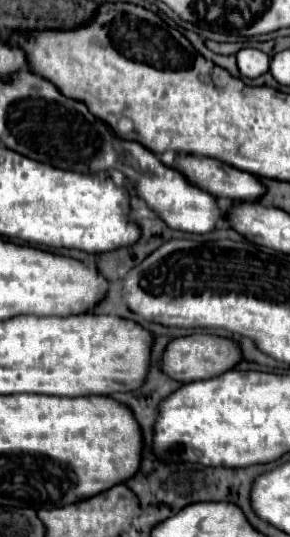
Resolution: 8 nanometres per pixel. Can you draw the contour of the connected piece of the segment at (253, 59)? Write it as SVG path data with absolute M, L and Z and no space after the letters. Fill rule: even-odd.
M241 49L235 57L237 57L237 67L243 77L255 79L269 71L269 57L259 49Z

